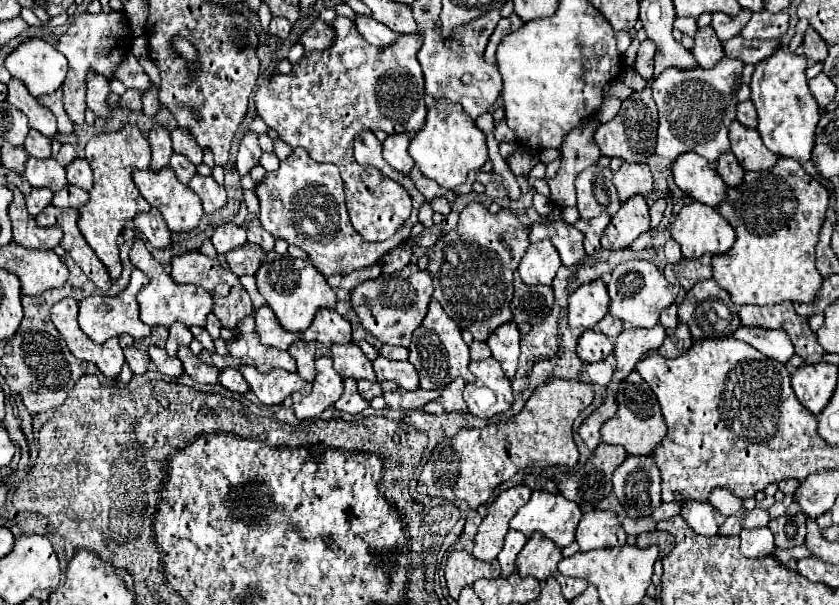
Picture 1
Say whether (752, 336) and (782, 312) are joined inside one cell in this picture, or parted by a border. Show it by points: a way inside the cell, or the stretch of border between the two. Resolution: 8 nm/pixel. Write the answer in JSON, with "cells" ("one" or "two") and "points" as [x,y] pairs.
{"cells":"two","points":[[742,326],[764,327],[765,329],[784,331],[793,342],[795,355]]}

